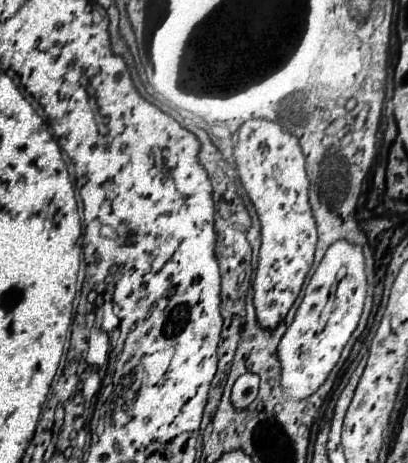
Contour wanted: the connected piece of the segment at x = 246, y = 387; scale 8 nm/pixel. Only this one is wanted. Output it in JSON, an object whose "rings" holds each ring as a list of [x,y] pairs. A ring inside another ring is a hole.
{"rings":[[[245,373],[241,375],[235,385],[233,385],[233,393],[231,393],[231,401],[233,401],[233,407],[237,411],[241,409],[247,409],[255,397],[259,393],[259,377],[255,373]]]}

